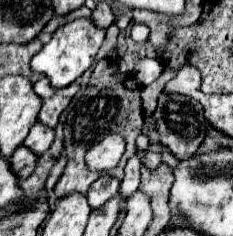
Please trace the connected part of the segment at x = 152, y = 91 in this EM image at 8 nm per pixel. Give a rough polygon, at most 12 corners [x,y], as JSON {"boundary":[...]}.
{"boundary":[[165,68],[157,82],[141,88],[143,110],[149,116],[157,96],[177,70]]}

